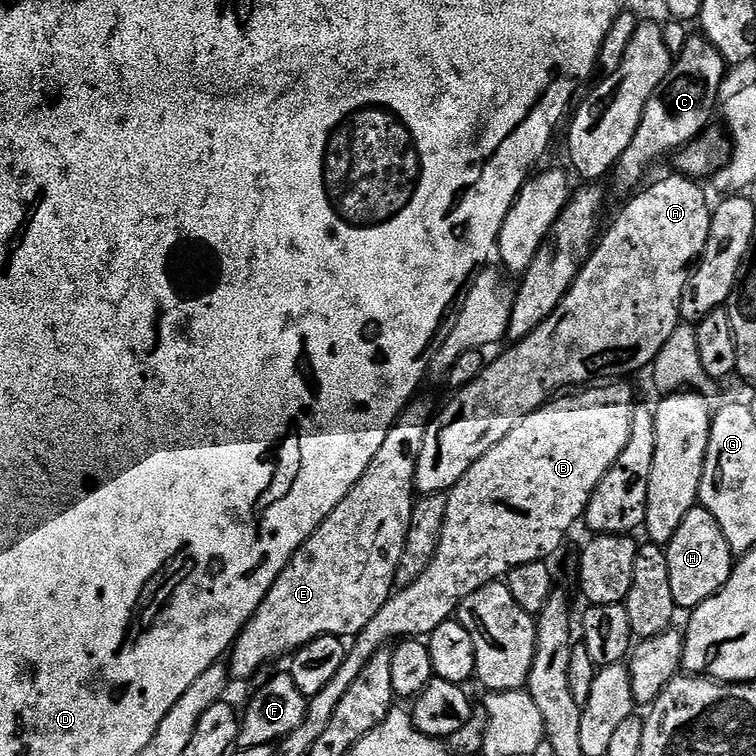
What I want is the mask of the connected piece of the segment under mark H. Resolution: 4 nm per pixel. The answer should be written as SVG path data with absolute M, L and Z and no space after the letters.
M702 506L691 508L678 526L678 534L666 546L670 566L670 590L677 609L691 610L710 598L730 578L734 554L714 518Z

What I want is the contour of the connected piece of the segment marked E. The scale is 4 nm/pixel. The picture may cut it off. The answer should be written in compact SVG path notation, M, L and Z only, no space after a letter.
M413 399L401 412L400 419L386 434L386 442L382 442L370 466L366 466L366 474L354 482L350 494L346 494L346 498L334 506L318 530L310 534L307 542L292 555L292 560L282 570L274 586L270 586L266 598L262 598L258 610L254 610L246 626L236 635L236 642L230 649L230 676L233 681L250 679L271 660L284 655L287 657L319 636L359 636L360 631L370 626L370 618L374 618L374 614L378 614L378 610L382 610L382 606L386 606L388 599L394 595L396 571L410 530L416 492L416 459L418 454L422 454L424 430L434 412L434 408L420 399Z

